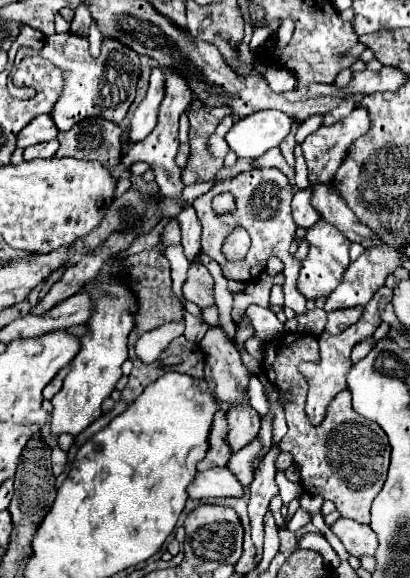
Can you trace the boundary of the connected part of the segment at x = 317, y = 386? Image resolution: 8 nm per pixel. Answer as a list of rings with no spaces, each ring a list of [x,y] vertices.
[[[381,287],[381,289],[375,293],[375,297],[369,301],[369,305],[363,309],[363,315],[361,315],[361,319],[359,319],[355,325],[347,327],[347,331],[343,331],[343,333],[339,333],[339,335],[331,335],[331,333],[327,333],[327,331],[323,331],[323,333],[319,335],[321,361],[319,361],[319,363],[305,363],[305,365],[299,367],[301,373],[303,373],[303,375],[307,377],[307,381],[309,381],[307,415],[309,415],[309,421],[311,421],[313,425],[317,425],[317,423],[323,419],[329,401],[331,401],[339,391],[343,391],[343,389],[347,387],[347,373],[351,371],[351,365],[353,365],[353,361],[351,361],[351,349],[355,347],[355,343],[363,341],[363,337],[371,337],[371,335],[377,331],[377,327],[381,325],[381,313],[379,313],[379,311],[383,309],[383,303],[387,303],[387,301],[391,299],[391,295],[393,295],[393,291],[391,291],[389,287]]]

